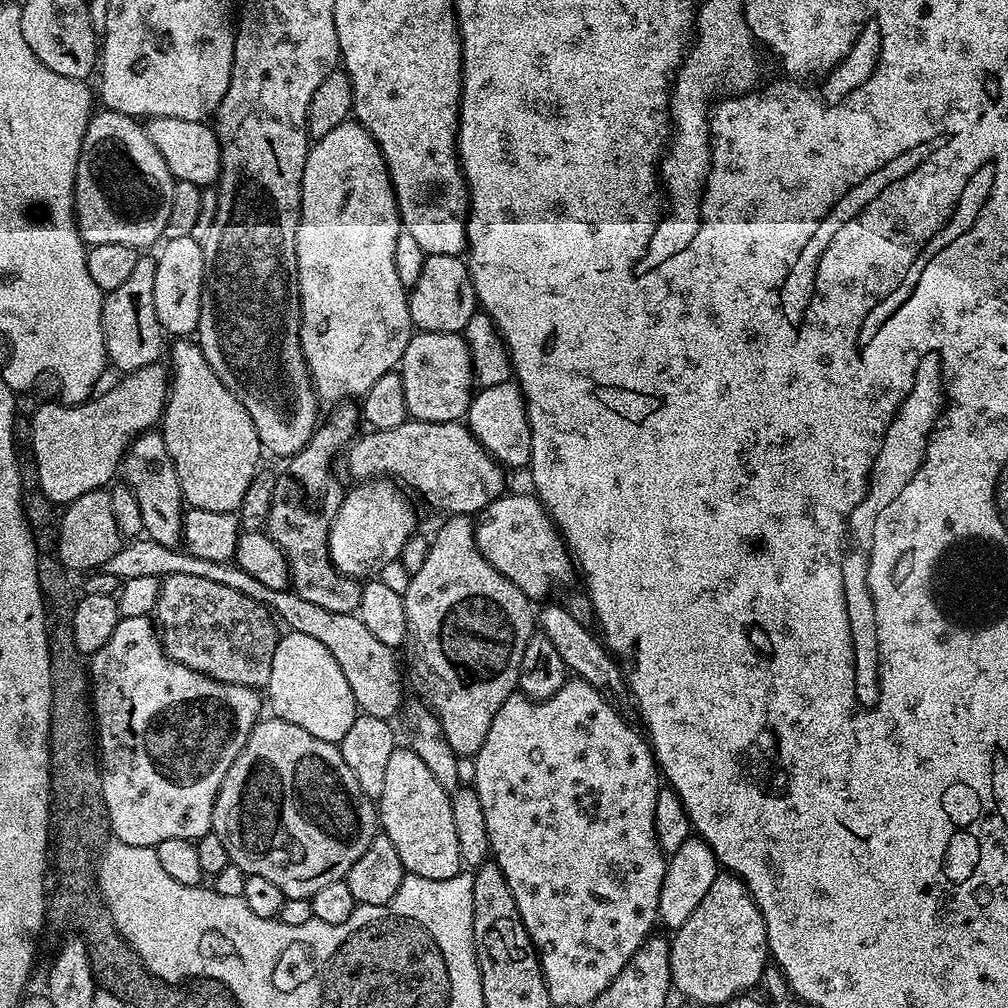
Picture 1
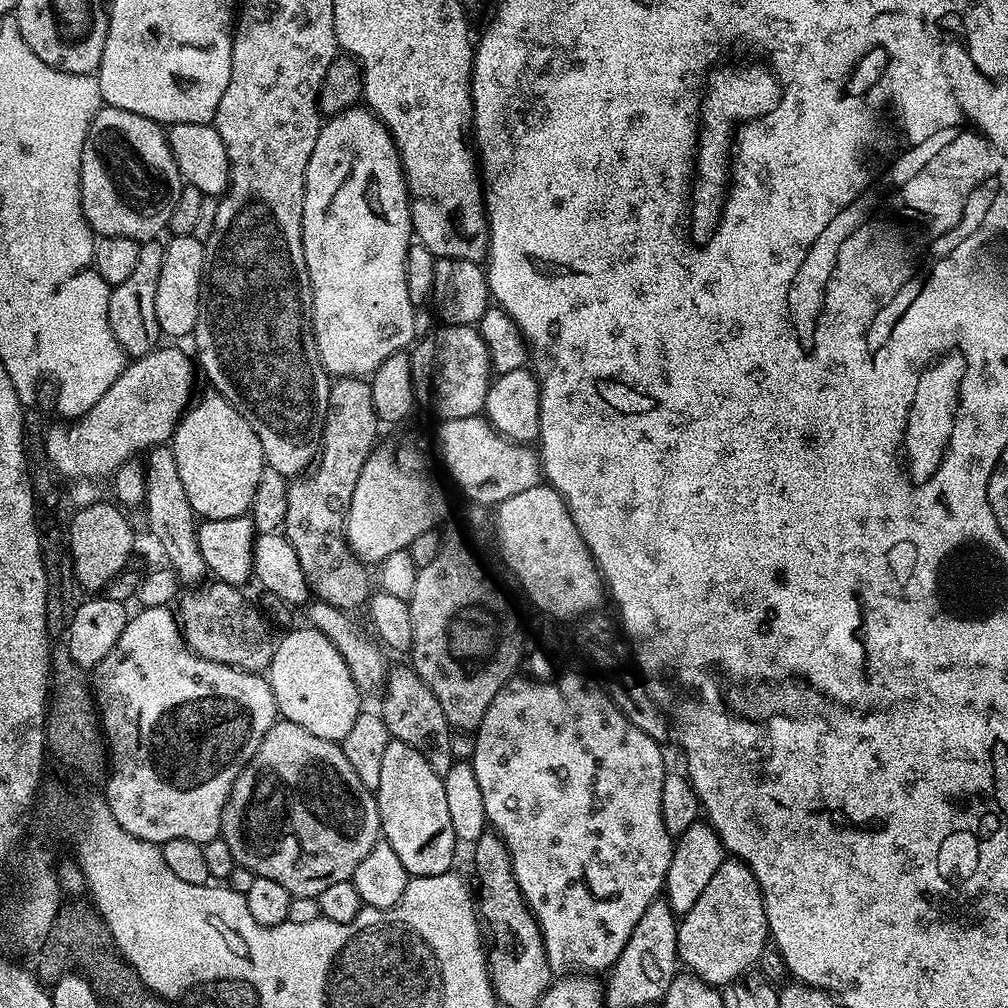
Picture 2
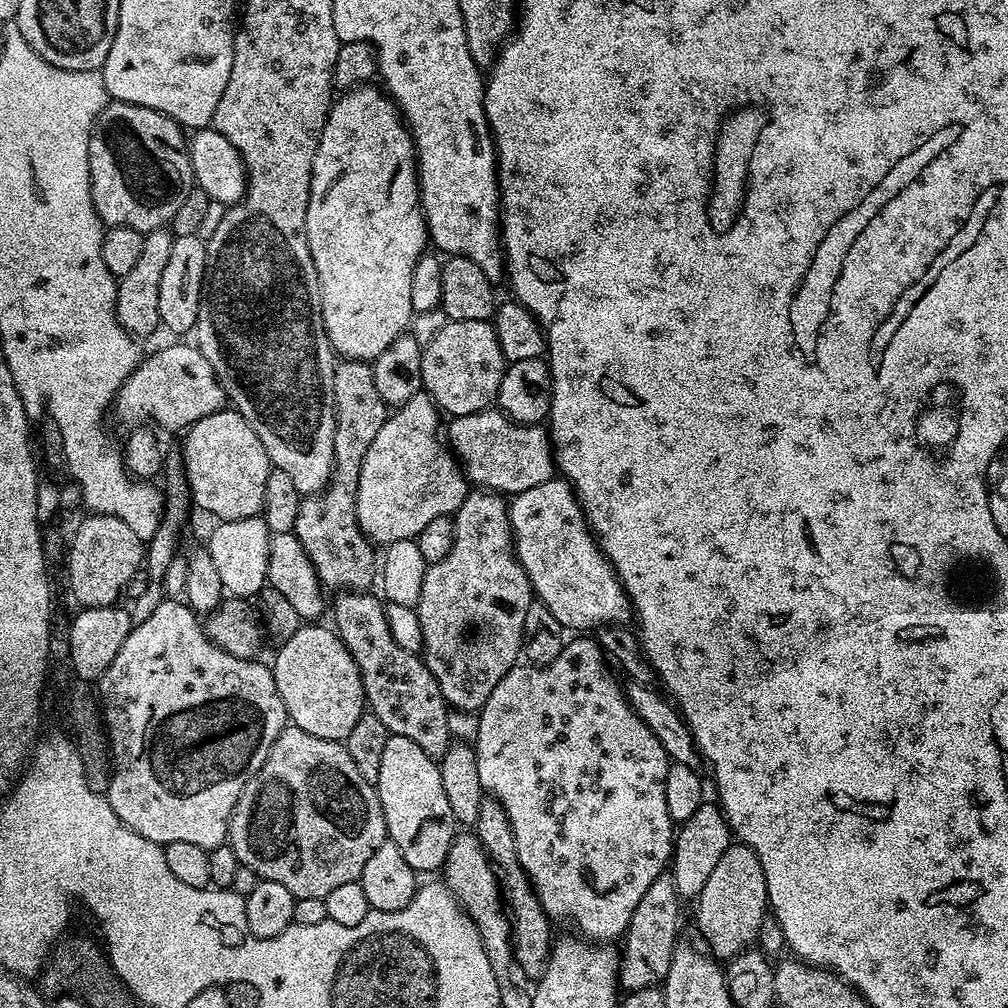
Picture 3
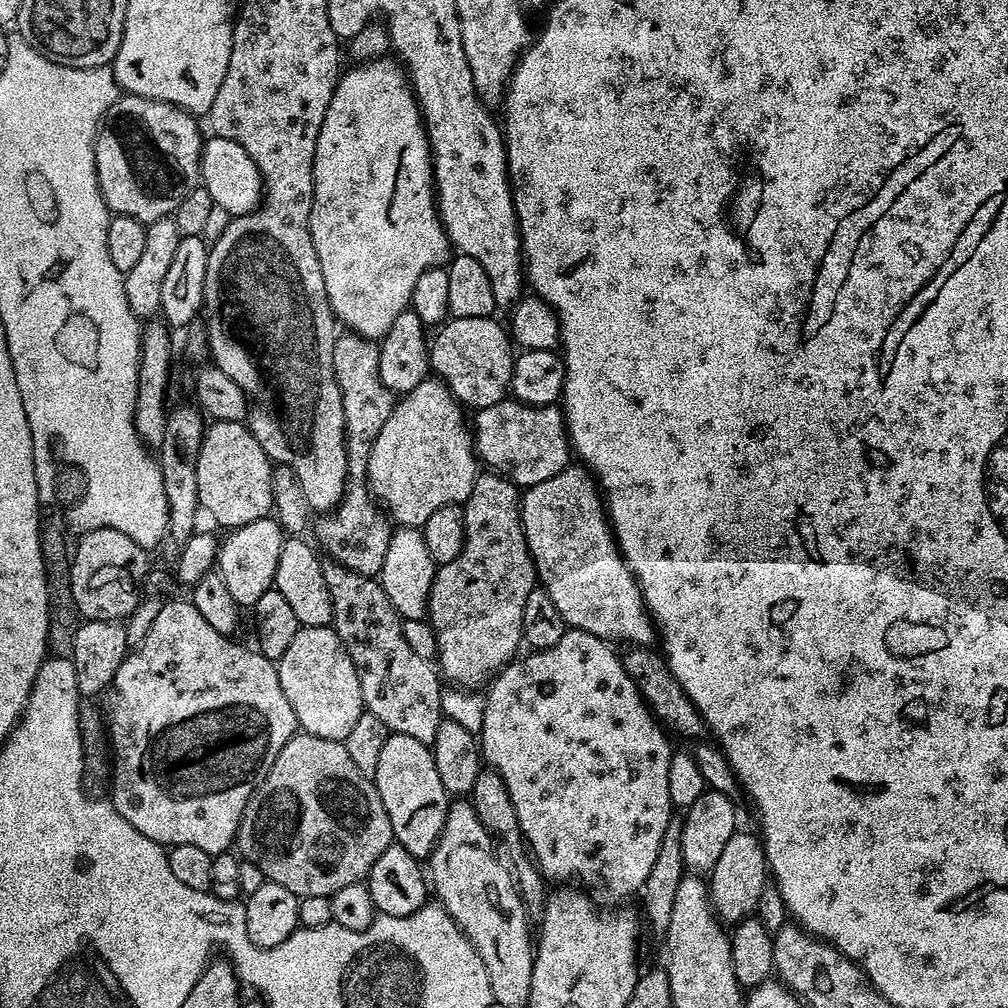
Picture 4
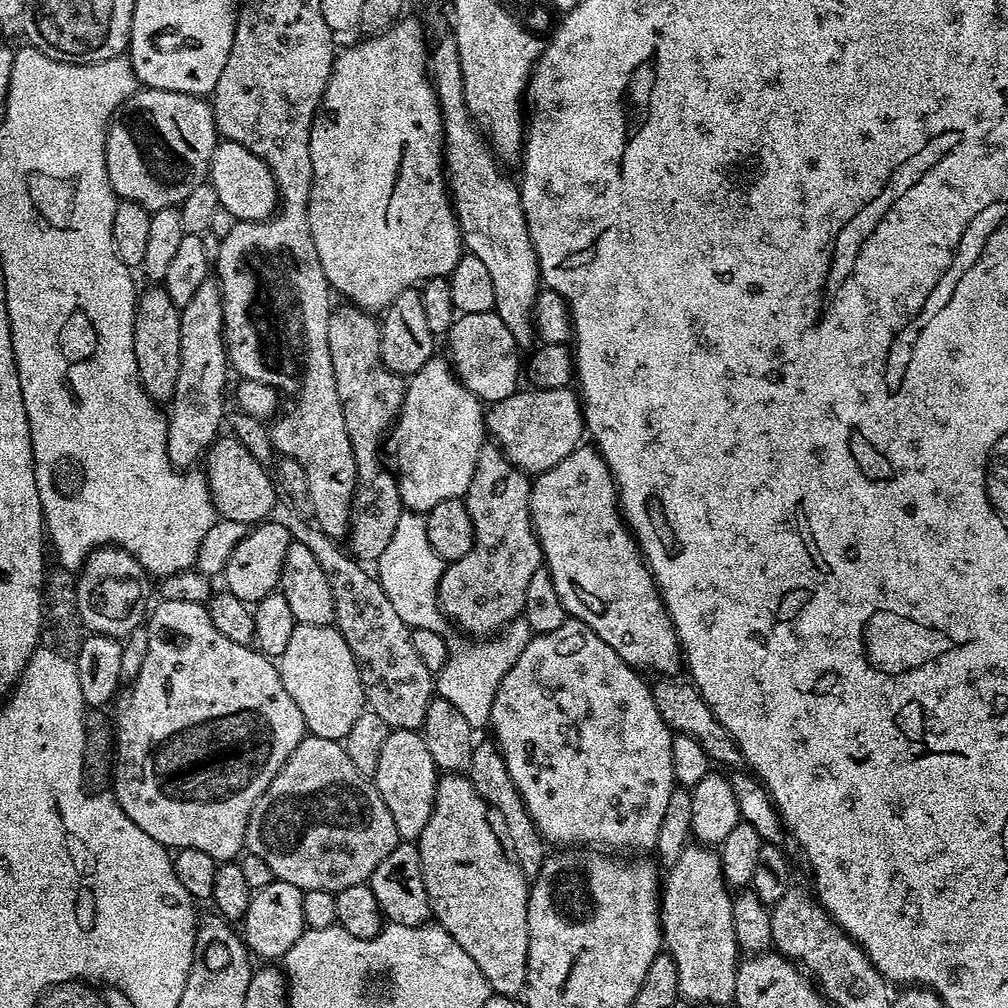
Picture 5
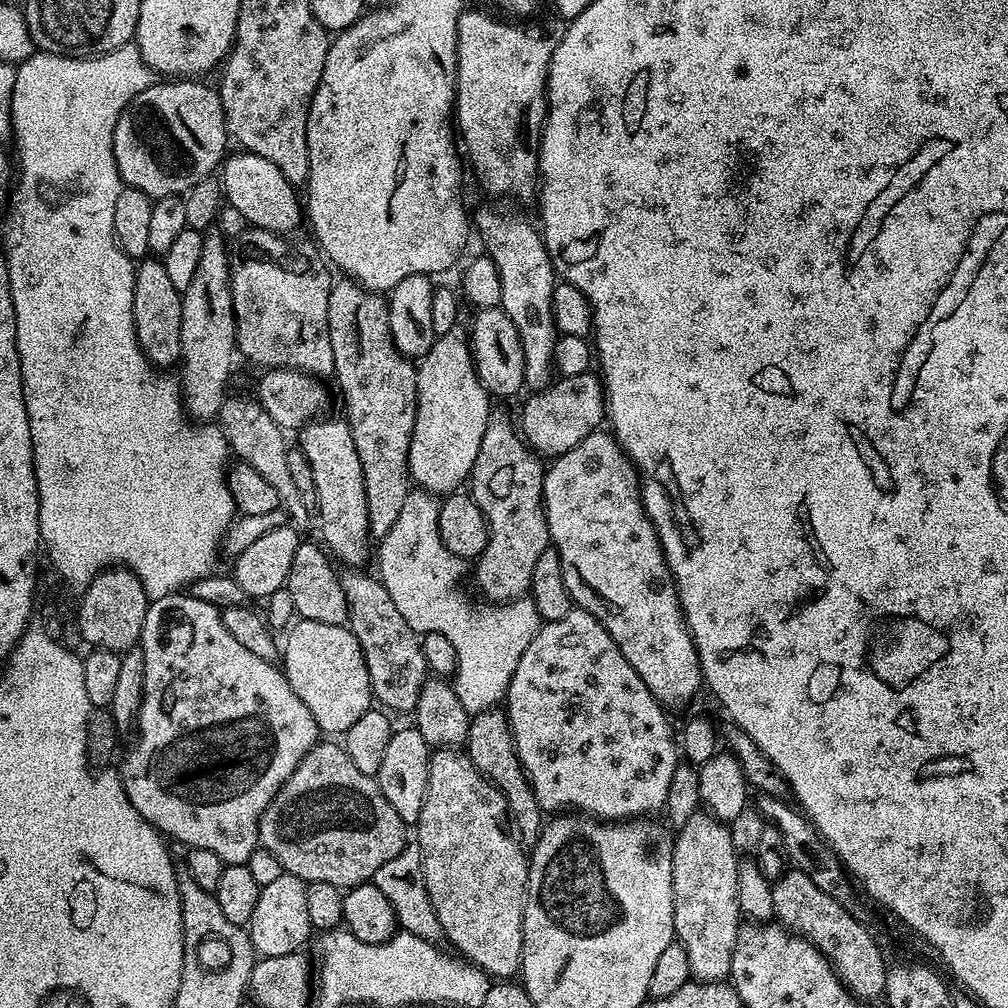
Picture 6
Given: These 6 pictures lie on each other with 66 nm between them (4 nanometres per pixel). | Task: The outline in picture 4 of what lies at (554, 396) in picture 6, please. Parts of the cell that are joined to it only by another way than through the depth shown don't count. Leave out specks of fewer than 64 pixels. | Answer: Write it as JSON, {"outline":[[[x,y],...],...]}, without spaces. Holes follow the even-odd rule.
{"outline":[[[506,398],[502,402],[494,402],[494,406],[486,406],[475,413],[476,421],[470,424],[476,455],[481,461],[488,463],[491,471],[521,489],[527,490],[538,486],[538,482],[546,482],[546,478],[554,478],[563,468],[569,467],[570,441],[564,426],[564,413],[556,404],[536,407],[519,402],[515,398]]]}

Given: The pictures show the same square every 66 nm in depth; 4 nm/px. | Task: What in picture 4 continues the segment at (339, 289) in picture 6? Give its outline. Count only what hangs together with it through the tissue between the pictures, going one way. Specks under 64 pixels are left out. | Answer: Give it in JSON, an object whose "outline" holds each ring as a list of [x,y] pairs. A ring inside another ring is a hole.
{"outline":[[[355,334],[337,335],[334,346],[334,370],[338,390],[342,394],[342,414],[344,415],[344,445],[348,477],[344,487],[344,497],[335,509],[321,515],[316,524],[315,543],[322,549],[329,561],[369,577],[379,577],[382,562],[386,562],[386,550],[394,531],[391,519],[378,507],[377,501],[368,488],[368,463],[370,450],[374,450],[374,438],[378,430],[390,418],[394,393],[382,386],[378,374],[379,347],[364,336]]]}

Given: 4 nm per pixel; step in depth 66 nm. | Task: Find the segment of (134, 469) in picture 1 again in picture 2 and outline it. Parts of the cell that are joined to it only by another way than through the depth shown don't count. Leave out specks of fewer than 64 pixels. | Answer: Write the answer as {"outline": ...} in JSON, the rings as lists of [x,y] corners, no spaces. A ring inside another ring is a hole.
{"outline":[[[153,446],[147,449],[146,459],[143,461],[146,492],[142,511],[148,515],[148,528],[154,539],[160,543],[167,563],[176,573],[179,583],[184,586],[196,586],[209,575],[206,558],[202,558],[202,550],[198,550],[198,517],[191,508],[186,496],[182,478],[178,478],[178,462],[174,462],[171,447]]]}

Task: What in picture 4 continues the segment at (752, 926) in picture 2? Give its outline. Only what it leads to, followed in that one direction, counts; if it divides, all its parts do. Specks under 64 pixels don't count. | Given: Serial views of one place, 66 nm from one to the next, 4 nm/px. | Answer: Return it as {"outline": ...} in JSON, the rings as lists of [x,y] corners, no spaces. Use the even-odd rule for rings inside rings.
{"outline":[[[738,830],[726,842],[718,862],[714,862],[710,873],[710,895],[713,909],[725,925],[735,926],[751,917],[764,896],[764,883],[769,883],[770,869],[764,859],[764,845],[759,835]]]}

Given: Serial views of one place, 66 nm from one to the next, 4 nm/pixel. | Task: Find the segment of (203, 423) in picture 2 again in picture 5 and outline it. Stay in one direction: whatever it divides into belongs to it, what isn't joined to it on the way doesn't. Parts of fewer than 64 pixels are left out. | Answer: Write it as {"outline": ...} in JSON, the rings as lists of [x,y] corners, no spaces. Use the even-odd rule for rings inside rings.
{"outline":[[[224,434],[206,453],[206,475],[209,492],[217,513],[223,518],[249,526],[265,521],[277,505],[278,492],[270,477],[264,470],[265,465],[251,456],[242,442],[231,434]]]}

